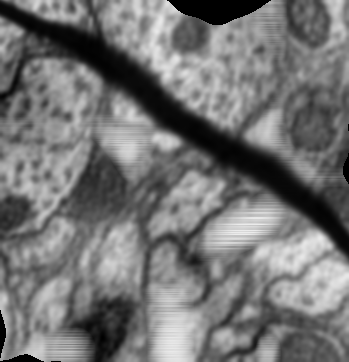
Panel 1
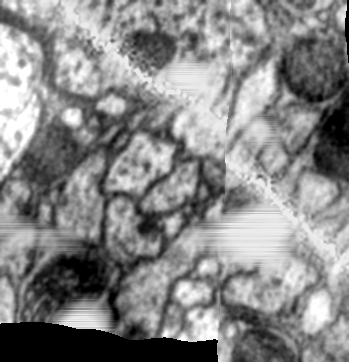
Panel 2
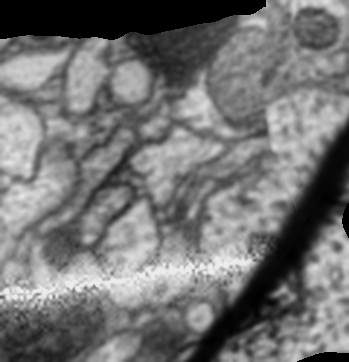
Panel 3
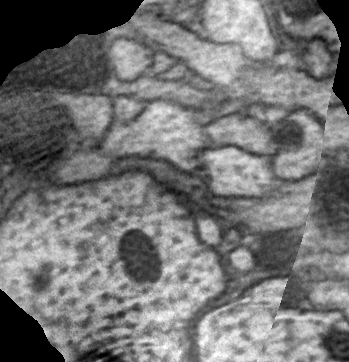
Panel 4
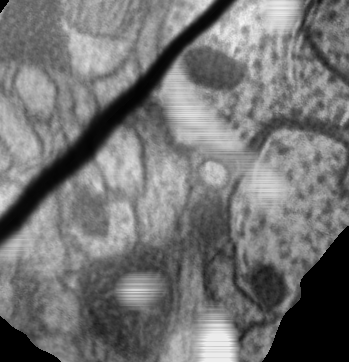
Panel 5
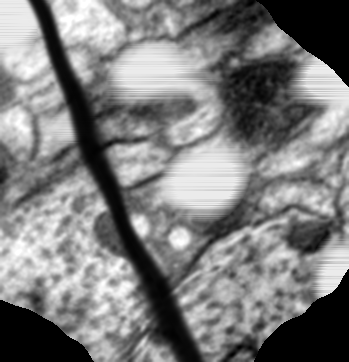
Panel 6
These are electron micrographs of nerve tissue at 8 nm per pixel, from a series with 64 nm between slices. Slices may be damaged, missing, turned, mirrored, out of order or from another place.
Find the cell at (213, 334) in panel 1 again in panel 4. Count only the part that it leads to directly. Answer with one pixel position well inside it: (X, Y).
(318, 58)

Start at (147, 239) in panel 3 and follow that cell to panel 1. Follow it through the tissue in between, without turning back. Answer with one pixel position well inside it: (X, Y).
(180, 213)

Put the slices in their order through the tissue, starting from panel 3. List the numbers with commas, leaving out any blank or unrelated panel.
3, 5, 6, 4, 2, 1

